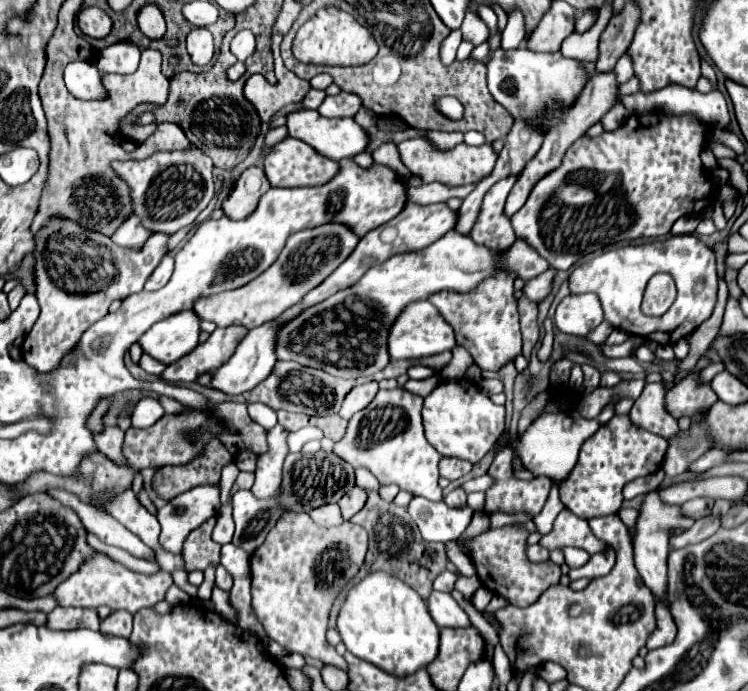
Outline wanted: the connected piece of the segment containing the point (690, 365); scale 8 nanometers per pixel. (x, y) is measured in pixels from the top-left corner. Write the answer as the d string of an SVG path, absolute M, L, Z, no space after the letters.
M720 281L720 285L718 285L718 303L716 303L716 309L714 309L712 317L710 317L700 329L696 329L692 335L688 335L690 353L688 353L688 357L680 363L678 375L684 375L686 371L692 371L692 369L696 367L698 359L700 359L700 357L704 355L704 351L708 349L710 341L716 337L716 333L718 333L718 329L720 329L720 323L722 323L726 299L728 299L728 287L726 287L724 281Z

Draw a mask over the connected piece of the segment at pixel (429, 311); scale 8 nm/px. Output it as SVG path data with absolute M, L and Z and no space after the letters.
M418 301L408 305L392 325L388 337L388 353L392 359L422 359L422 357L450 351L454 345L456 341L454 341L452 327L444 323L444 317L428 301Z

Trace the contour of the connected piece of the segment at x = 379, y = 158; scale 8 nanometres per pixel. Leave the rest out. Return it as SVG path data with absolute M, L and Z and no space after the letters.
M382 143L382 145L372 153L372 157L374 157L374 163L390 167L400 179L408 179L408 169L404 167L404 163L402 163L402 159L400 159L400 153L398 153L396 143Z

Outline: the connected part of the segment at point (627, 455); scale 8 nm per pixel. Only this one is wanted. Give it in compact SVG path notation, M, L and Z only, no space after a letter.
M626 415L612 417L590 439L586 439L584 447L580 449L580 459L576 467L560 485L559 495L564 507L582 519L618 513L624 501L622 487L636 477L656 473L662 465L666 447L666 439L632 425Z

